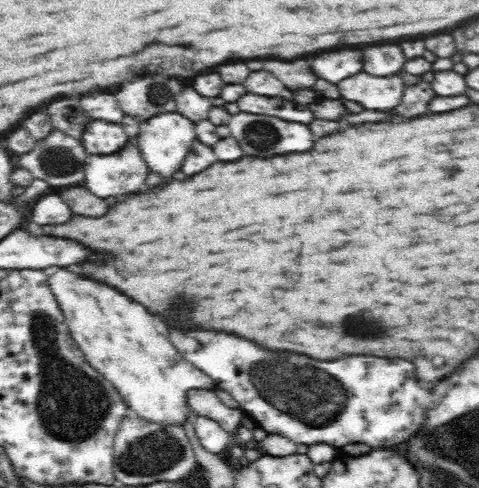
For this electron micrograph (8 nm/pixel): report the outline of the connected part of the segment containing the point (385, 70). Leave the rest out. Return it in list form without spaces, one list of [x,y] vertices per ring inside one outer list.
[[[375,46],[363,50],[362,71],[379,76],[390,77],[399,73],[405,62],[404,54],[401,54],[399,46]]]

